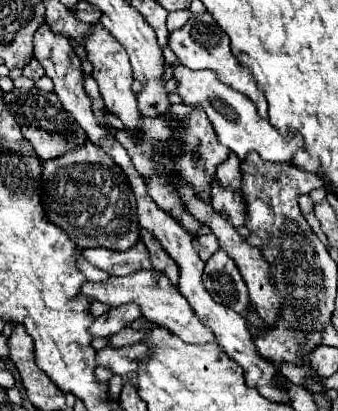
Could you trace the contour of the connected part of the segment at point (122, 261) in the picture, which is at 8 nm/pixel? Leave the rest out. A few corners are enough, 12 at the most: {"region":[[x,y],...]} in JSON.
{"region":[[143,242],[121,254],[85,250],[83,258],[109,276],[151,268]]}

